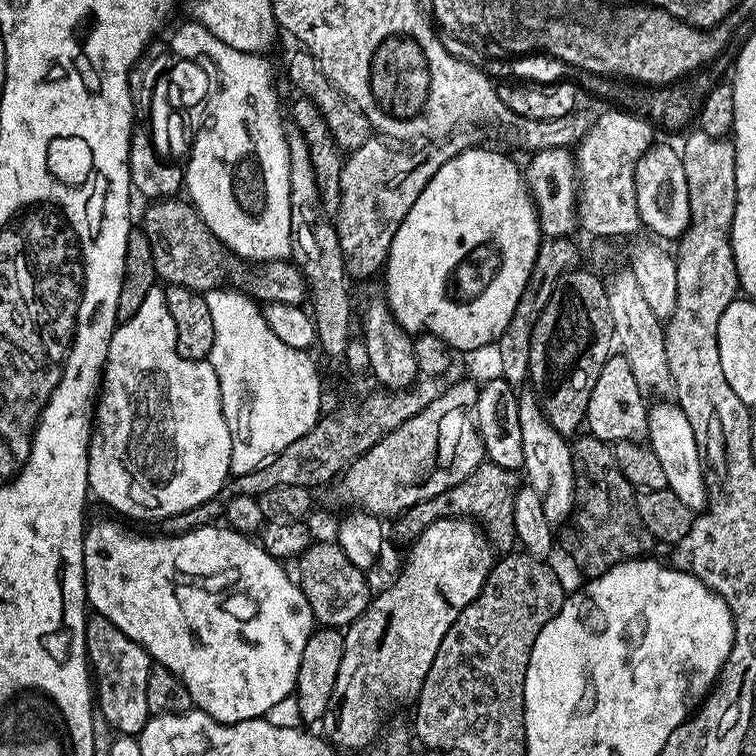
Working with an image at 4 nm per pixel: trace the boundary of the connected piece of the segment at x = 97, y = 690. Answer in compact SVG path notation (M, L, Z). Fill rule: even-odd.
M95 614L85 619L84 644L88 647L88 662L94 673L94 700L99 715L103 721L105 718L113 733L139 737L150 715L150 702L146 702L146 680L150 678L154 663L152 657L141 644L122 634L114 622Z

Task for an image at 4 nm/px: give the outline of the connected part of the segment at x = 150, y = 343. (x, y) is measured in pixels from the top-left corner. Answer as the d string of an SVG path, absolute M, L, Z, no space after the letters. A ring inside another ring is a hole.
M163 287L152 288L150 294L146 294L145 300L142 301L138 314L134 314L134 318L117 323L116 331L110 338L108 357L104 363L104 375L98 393L98 403L94 409L92 439L88 441L88 486L91 495L95 499L97 496L102 503L109 504L114 511L121 512L124 516L133 516L136 520L153 520L153 522L159 522L174 514L182 514L207 500L217 499L223 488L225 491L232 471L230 466L232 439L230 438L230 426L226 422L220 401L218 374L214 374L214 366L208 360L187 360L182 358L182 354L178 354L174 318L170 318L170 310L166 306L164 294Z

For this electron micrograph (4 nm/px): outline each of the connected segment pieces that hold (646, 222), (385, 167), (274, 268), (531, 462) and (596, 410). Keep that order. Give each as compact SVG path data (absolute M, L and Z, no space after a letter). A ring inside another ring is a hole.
M660 142L648 148L635 168L635 202L641 225L646 230L662 238L684 235L690 222L690 202L684 159L677 149Z
M452 134L439 142L432 142L427 147L420 146L417 152L395 152L383 139L370 138L358 150L347 153L340 170L340 205L334 213L336 233L342 246L344 266L348 269L349 277L372 276L387 265L390 246L394 242L394 234L398 234L398 226L410 214L410 206L418 202L418 194L426 190L430 178L438 174L438 170L452 156L456 156L465 147L466 141L460 134Z
M165 198L149 203L147 207L142 227L146 238L150 238L150 250L154 250L154 270L165 285L207 294L213 288L221 287L225 283L224 275L228 275L233 280L233 285L242 286L247 295L264 304L305 303L308 283L304 281L298 265L292 263L291 259L265 260L244 269L245 265L239 259L232 258L228 265L224 265L224 245L212 235L206 222L187 199Z
M521 391L518 399L518 422L521 426L522 454L524 455L522 472L526 477L527 487L535 490L542 502L542 514L546 514L546 518L552 525L560 526L563 520L565 523L571 517L576 502L572 445L560 432L554 430L554 426L550 426L550 422L544 417L544 411L540 408L535 392Z
M622 354L609 356L594 382L594 390L590 390L586 413L587 431L599 440L609 442L643 441L648 435L648 409L644 393L640 391L638 382L634 382L634 370L630 370L630 362Z

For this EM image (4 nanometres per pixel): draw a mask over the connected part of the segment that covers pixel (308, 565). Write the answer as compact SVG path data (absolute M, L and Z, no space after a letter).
M328 540L321 544L309 543L308 549L300 555L298 583L302 594L306 594L306 602L310 602L313 621L325 628L344 630L367 610L370 591L368 580L364 577L367 576L365 569L354 566L340 545Z

